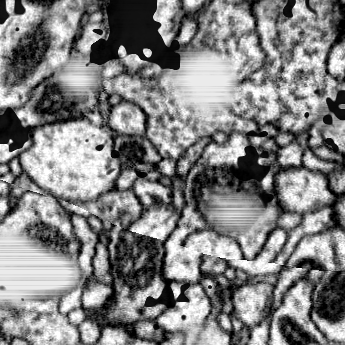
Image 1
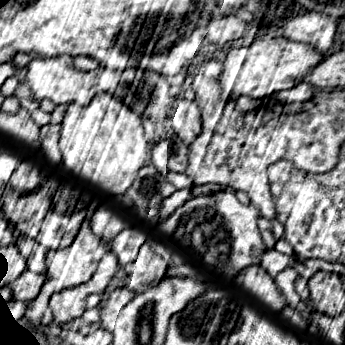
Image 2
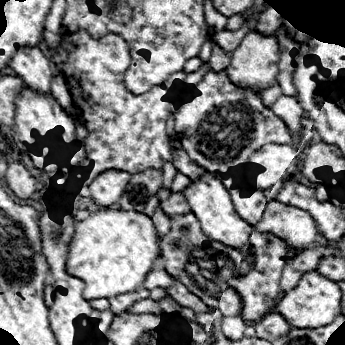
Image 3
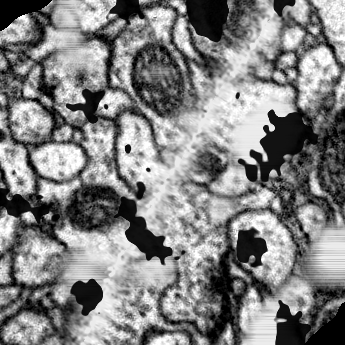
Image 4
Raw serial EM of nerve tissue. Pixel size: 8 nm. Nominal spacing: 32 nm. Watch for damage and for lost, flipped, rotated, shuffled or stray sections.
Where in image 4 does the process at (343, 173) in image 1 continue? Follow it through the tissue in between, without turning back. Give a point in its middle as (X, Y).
(1, 296)

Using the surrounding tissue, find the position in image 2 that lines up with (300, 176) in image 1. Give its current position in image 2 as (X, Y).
(264, 286)

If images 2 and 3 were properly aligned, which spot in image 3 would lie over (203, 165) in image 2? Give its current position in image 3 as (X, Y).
(147, 154)

